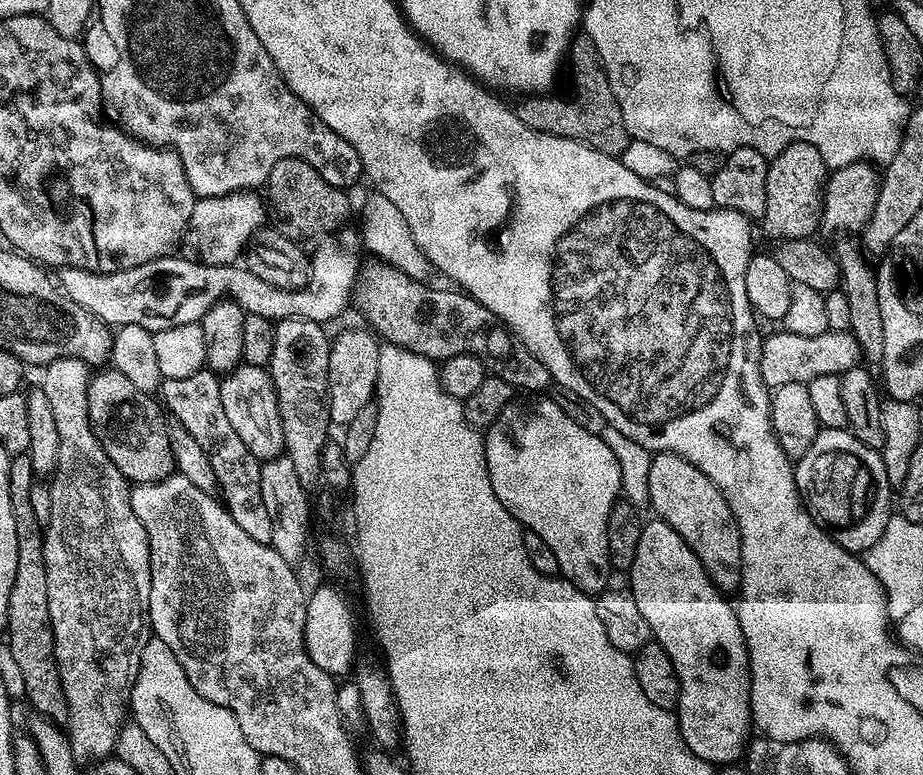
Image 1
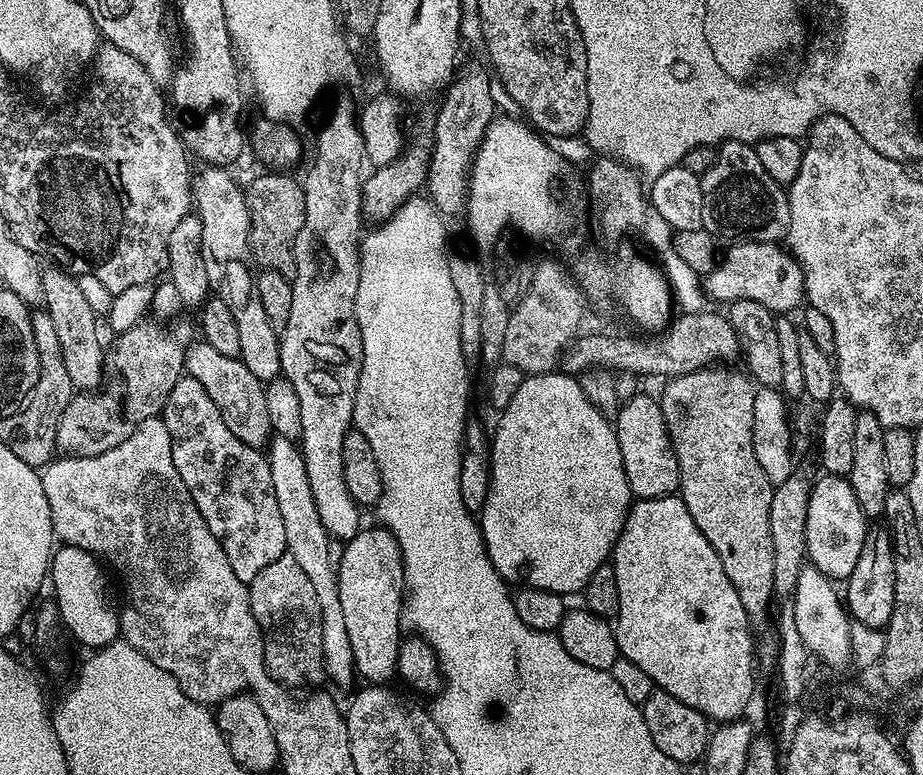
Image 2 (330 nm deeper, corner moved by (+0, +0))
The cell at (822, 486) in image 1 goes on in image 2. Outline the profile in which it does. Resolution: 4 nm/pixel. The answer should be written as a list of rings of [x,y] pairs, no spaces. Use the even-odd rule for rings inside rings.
[[[827,474],[821,475],[821,480],[811,485],[808,494],[808,509],[806,510],[806,546],[808,547],[808,560],[810,561],[811,567],[816,568],[822,575],[827,576],[829,580],[833,582],[844,582],[847,581],[850,574],[854,574],[854,566],[858,563],[858,554],[862,554],[862,546],[866,542],[866,534],[870,527],[869,517],[864,515],[862,506],[858,506],[858,498],[854,498],[854,490],[850,486],[850,482],[843,476],[830,476]]]

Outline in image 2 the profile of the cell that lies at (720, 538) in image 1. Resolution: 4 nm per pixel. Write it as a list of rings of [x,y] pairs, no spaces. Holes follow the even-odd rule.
[[[655,395],[632,396],[628,401],[625,399],[619,405],[619,411],[614,417],[614,427],[618,438],[618,450],[622,450],[622,466],[626,470],[626,482],[630,486],[633,497],[636,500],[649,500],[673,495],[680,486],[680,471],[676,451],[660,409],[659,399]]]

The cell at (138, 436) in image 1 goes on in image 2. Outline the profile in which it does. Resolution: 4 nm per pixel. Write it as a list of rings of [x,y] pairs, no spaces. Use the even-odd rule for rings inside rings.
[[[48,266],[41,271],[42,304],[50,314],[50,319],[58,333],[58,343],[62,345],[62,358],[66,358],[66,370],[70,373],[70,382],[76,390],[99,389],[104,378],[105,345],[100,345],[100,332],[96,329],[98,314],[86,302],[78,282],[71,272],[59,267]]]

